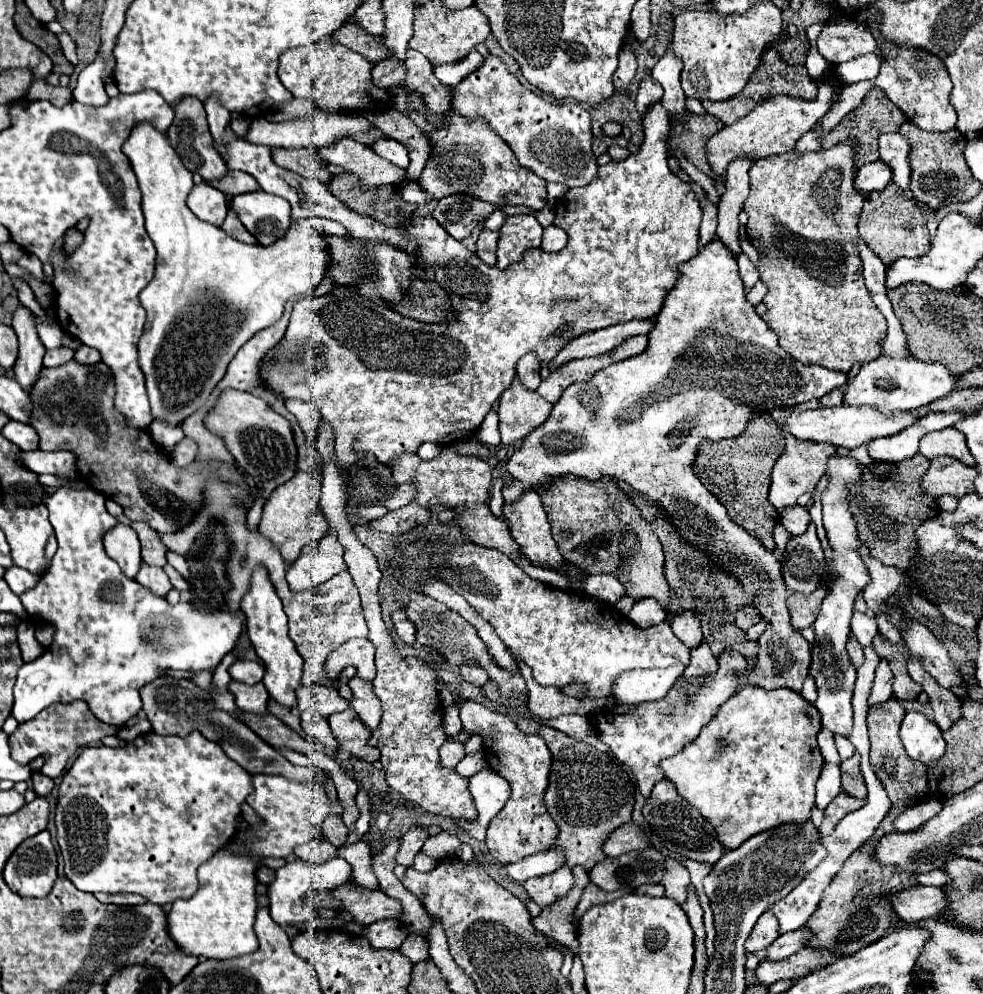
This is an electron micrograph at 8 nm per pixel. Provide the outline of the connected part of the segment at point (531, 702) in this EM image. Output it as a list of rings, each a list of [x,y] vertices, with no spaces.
[[[518,660],[520,666],[520,674],[526,678],[528,682],[528,710],[530,714],[536,714],[540,718],[558,718],[560,716],[560,698],[564,698],[560,694],[560,690],[556,686],[542,686],[532,678],[532,670]]]

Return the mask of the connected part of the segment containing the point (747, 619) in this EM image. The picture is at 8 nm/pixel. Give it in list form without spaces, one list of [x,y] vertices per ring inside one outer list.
[[[746,604],[746,606],[738,608],[738,612],[736,612],[736,626],[738,628],[748,630],[756,622],[760,622],[760,614],[756,614],[756,608],[752,604]]]

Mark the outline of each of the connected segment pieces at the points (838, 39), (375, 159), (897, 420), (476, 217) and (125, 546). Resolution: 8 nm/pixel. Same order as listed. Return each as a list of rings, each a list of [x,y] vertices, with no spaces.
[[[830,18],[816,40],[816,48],[830,64],[840,64],[874,52],[876,40],[866,24],[856,24],[854,20],[844,18]]]
[[[354,138],[336,142],[336,146],[330,148],[320,148],[320,156],[330,164],[342,166],[346,172],[354,172],[366,186],[398,184],[406,180],[404,168],[390,164],[388,160],[378,156],[370,146],[364,146]]]
[[[836,406],[836,408],[818,408],[818,410],[806,410],[806,412],[790,412],[784,420],[784,428],[792,432],[800,440],[812,440],[812,442],[828,442],[832,446],[844,446],[844,448],[858,448],[862,444],[868,444],[874,438],[884,438],[898,434],[906,430],[908,426],[914,426],[920,420],[920,414],[904,410],[886,416],[884,412],[876,410],[874,406]]]
[[[452,194],[444,196],[438,202],[432,216],[448,230],[448,234],[452,234],[456,240],[462,240],[472,232],[474,226],[484,222],[494,210],[502,210],[506,216],[536,214],[536,210],[530,210],[526,206],[496,206],[470,194]]]
[[[118,524],[104,536],[104,546],[108,556],[118,562],[124,576],[136,580],[138,570],[142,566],[142,546],[138,542],[136,532],[130,526]]]

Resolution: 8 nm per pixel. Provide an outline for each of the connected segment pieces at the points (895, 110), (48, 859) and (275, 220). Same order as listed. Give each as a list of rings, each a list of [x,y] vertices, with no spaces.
[[[874,86],[874,88],[866,94],[866,98],[862,100],[862,104],[860,104],[858,108],[854,108],[852,112],[848,112],[848,114],[840,120],[840,124],[838,124],[836,128],[832,128],[830,132],[824,132],[822,126],[820,126],[820,122],[818,122],[818,124],[814,126],[814,132],[820,134],[820,144],[822,144],[822,148],[832,148],[832,146],[836,146],[836,144],[840,144],[840,142],[848,142],[848,140],[850,140],[850,142],[856,146],[854,166],[856,166],[856,172],[858,172],[858,168],[864,166],[866,162],[878,160],[878,136],[884,134],[884,132],[898,132],[898,128],[902,126],[904,120],[906,120],[906,118],[904,118],[904,112],[888,100],[888,96],[884,94],[884,90],[880,90],[878,86]]]
[[[48,830],[26,838],[4,868],[4,880],[20,896],[44,898],[58,878],[58,860]]]
[[[268,192],[242,194],[234,196],[232,206],[236,208],[246,230],[264,246],[284,238],[292,226],[290,202],[280,196],[272,196]]]

